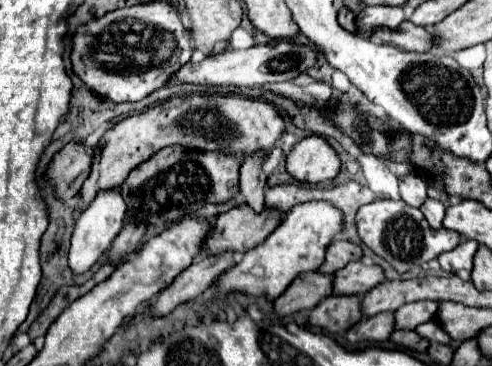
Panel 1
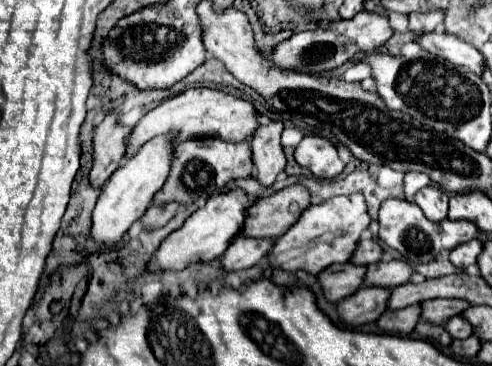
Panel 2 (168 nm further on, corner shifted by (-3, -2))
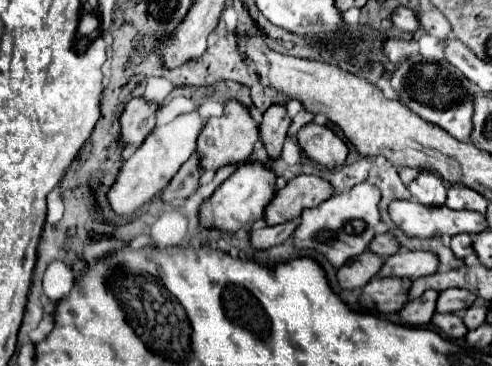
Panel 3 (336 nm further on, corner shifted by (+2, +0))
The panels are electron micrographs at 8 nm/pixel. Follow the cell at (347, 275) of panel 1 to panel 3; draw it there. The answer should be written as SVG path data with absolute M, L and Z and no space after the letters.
M405 251L395 253L385 259L385 265L379 273L379 277L425 277L433 275L439 269L439 257L431 251Z

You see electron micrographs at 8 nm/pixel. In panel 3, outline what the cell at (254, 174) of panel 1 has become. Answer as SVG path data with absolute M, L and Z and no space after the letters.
M273 105L263 113L263 123L259 127L259 133L273 159L277 159L283 149L283 141L287 137L289 125L291 125L291 117L287 115L285 105Z

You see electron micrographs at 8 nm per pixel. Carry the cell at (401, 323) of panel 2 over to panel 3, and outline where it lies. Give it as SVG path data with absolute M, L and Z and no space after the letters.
M425 291L419 299L411 299L403 309L401 309L401 319L409 325L429 325L431 317L435 313L437 305L437 291Z

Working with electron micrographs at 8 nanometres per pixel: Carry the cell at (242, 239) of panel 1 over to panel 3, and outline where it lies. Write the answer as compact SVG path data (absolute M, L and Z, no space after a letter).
M299 175L295 179L291 179L283 189L279 189L275 193L275 199L271 205L267 205L267 211L265 211L265 219L267 219L267 225L279 225L279 223L285 223L285 221L293 221L293 219L299 219L301 217L301 211L307 209L307 207L317 207L319 203L323 203L325 199L329 199L333 195L333 185L323 179L323 177L317 177L317 175Z

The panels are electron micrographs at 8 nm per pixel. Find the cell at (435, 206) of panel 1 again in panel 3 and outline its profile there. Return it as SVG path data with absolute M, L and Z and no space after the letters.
M421 171L417 175L417 179L413 179L409 183L409 191L415 201L429 205L429 207L441 207L441 205L445 205L445 197L447 197L447 189L441 181L443 179L439 175Z

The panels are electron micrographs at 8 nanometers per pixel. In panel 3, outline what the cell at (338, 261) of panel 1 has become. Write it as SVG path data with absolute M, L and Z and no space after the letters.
M381 233L381 235L375 235L375 239L371 241L371 247L369 251L377 253L377 255L383 255L383 257L389 257L393 253L399 251L399 241L395 239L393 233Z

